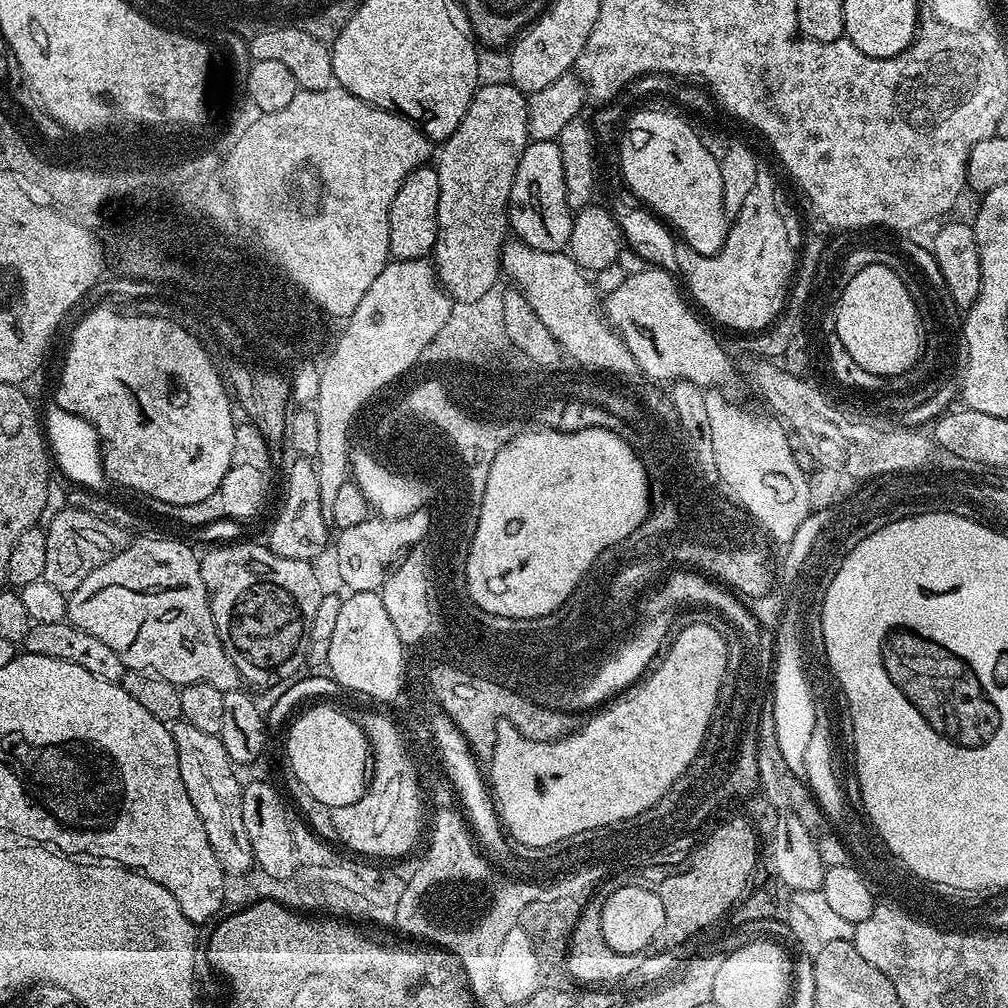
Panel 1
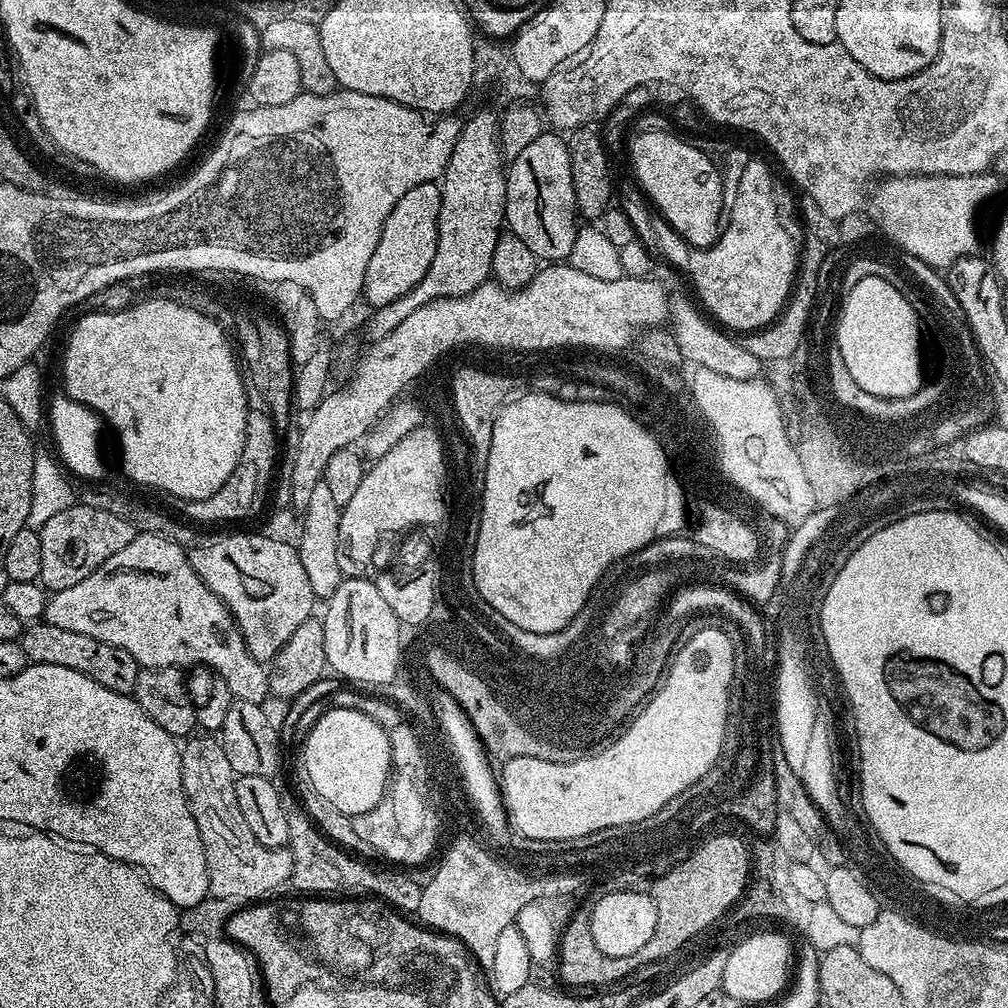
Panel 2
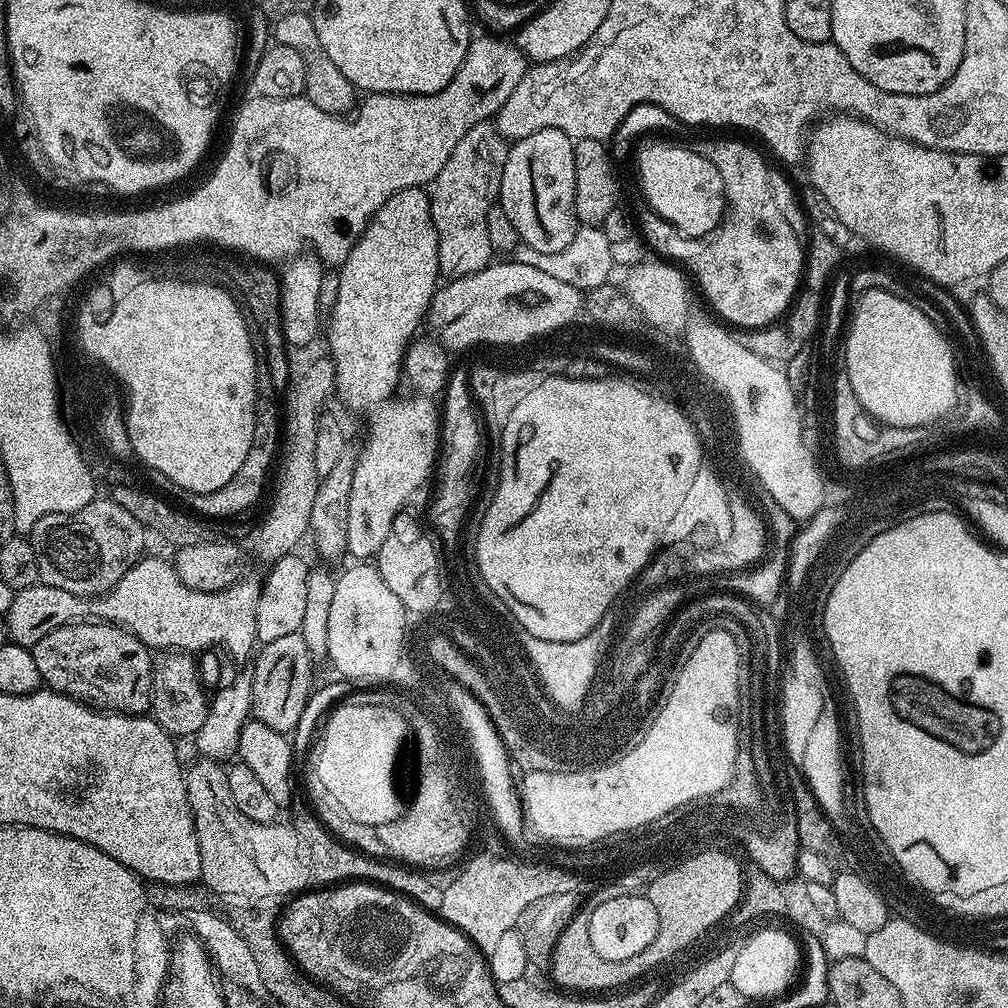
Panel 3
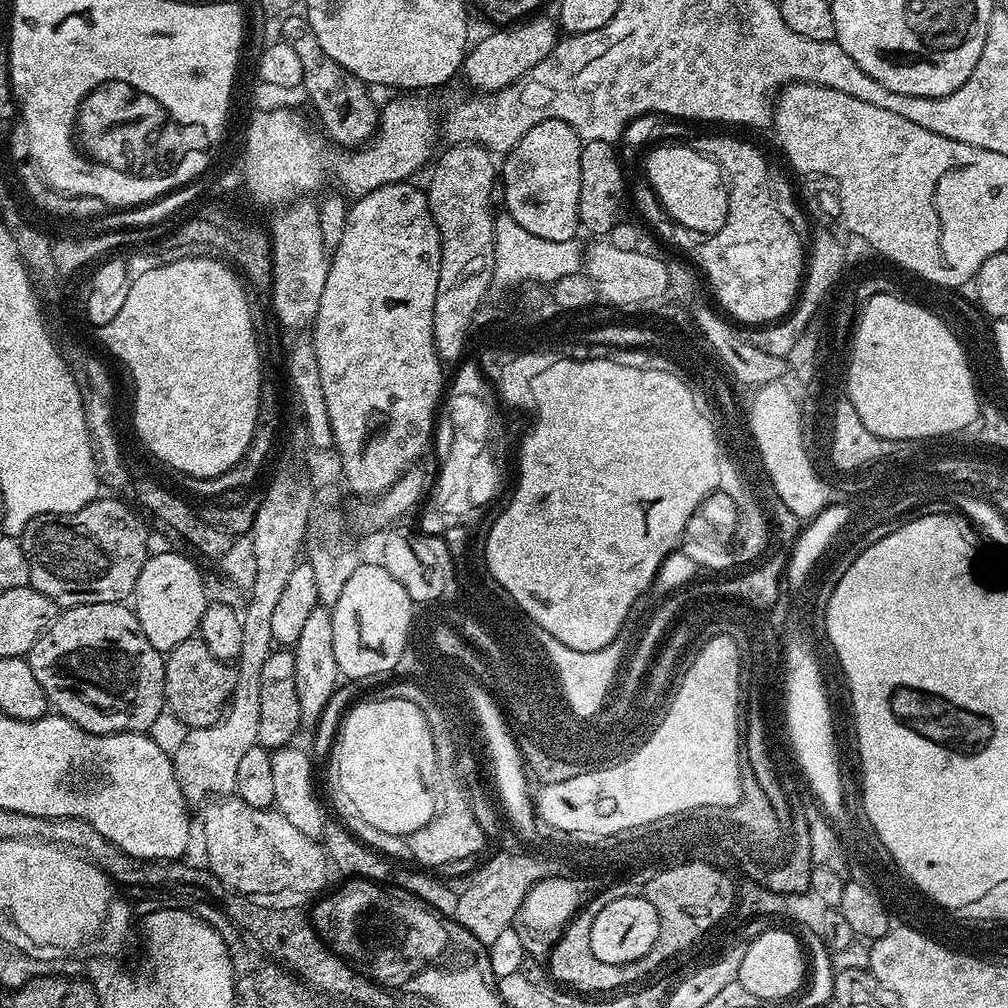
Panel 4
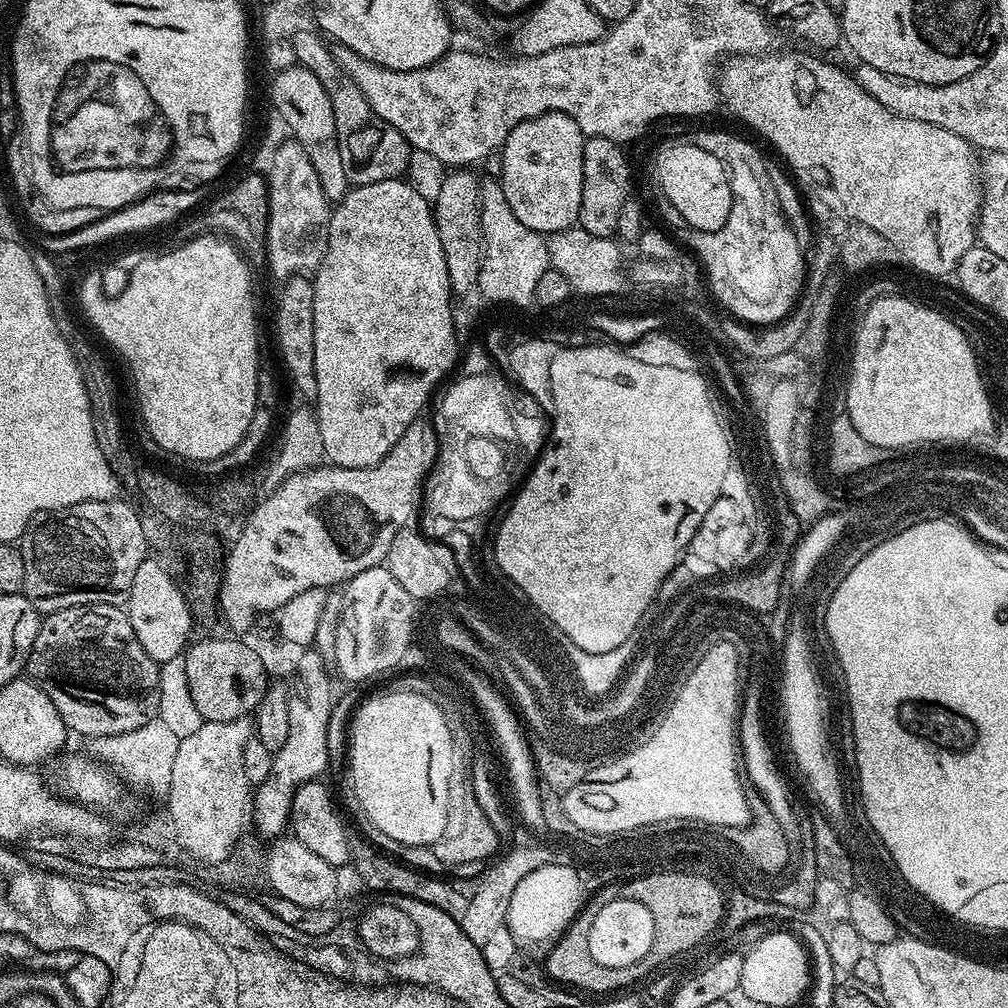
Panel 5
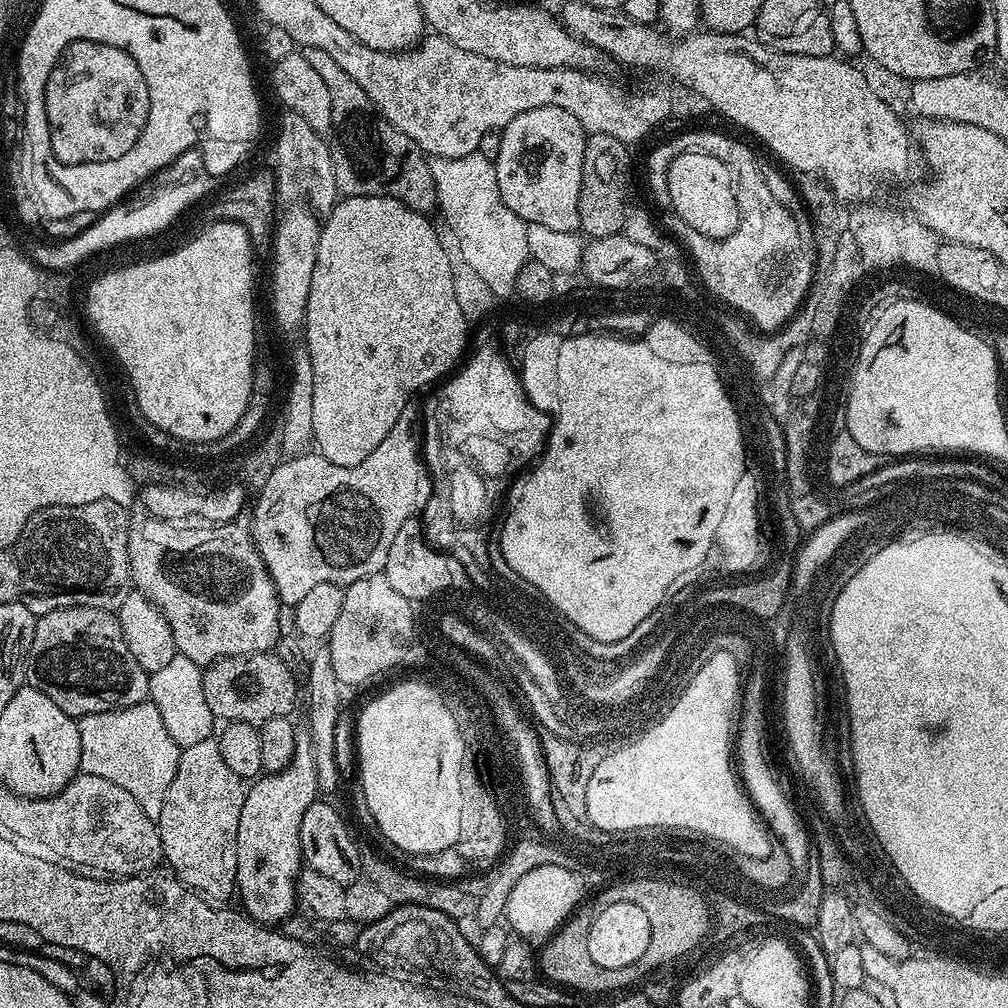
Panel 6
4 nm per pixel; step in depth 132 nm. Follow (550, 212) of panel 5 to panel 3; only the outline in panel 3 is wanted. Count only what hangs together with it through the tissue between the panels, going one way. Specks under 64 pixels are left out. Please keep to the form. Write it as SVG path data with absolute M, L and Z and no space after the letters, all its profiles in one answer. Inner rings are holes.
M547 128L538 130L526 138L515 141L508 149L506 166L502 170L502 186L498 203L502 206L521 241L527 247L538 250L542 254L558 254L558 250L566 250L574 238L578 227L574 210L574 150L573 139L562 130Z

